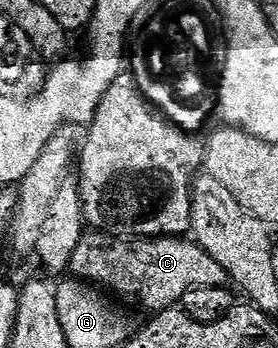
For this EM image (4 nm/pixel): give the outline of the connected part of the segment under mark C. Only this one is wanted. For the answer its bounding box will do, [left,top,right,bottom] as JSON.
[71,232,229,312]

